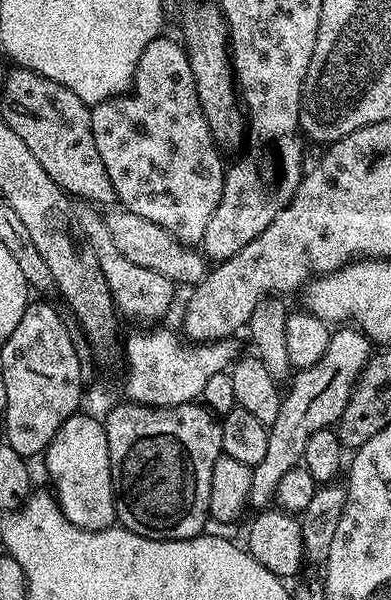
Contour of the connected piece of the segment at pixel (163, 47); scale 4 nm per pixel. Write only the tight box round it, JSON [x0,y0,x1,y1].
[91,34,225,246]

